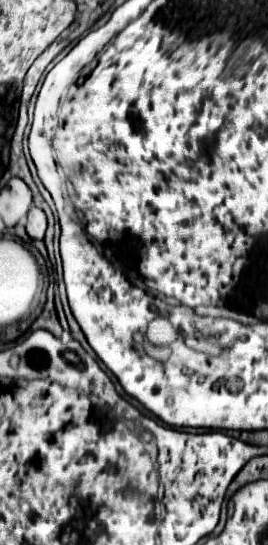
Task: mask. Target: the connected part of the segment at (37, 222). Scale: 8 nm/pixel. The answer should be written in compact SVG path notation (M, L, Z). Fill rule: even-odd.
M32 208L28 212L28 224L26 224L26 232L32 240L44 240L44 232L46 232L46 214L40 208Z

